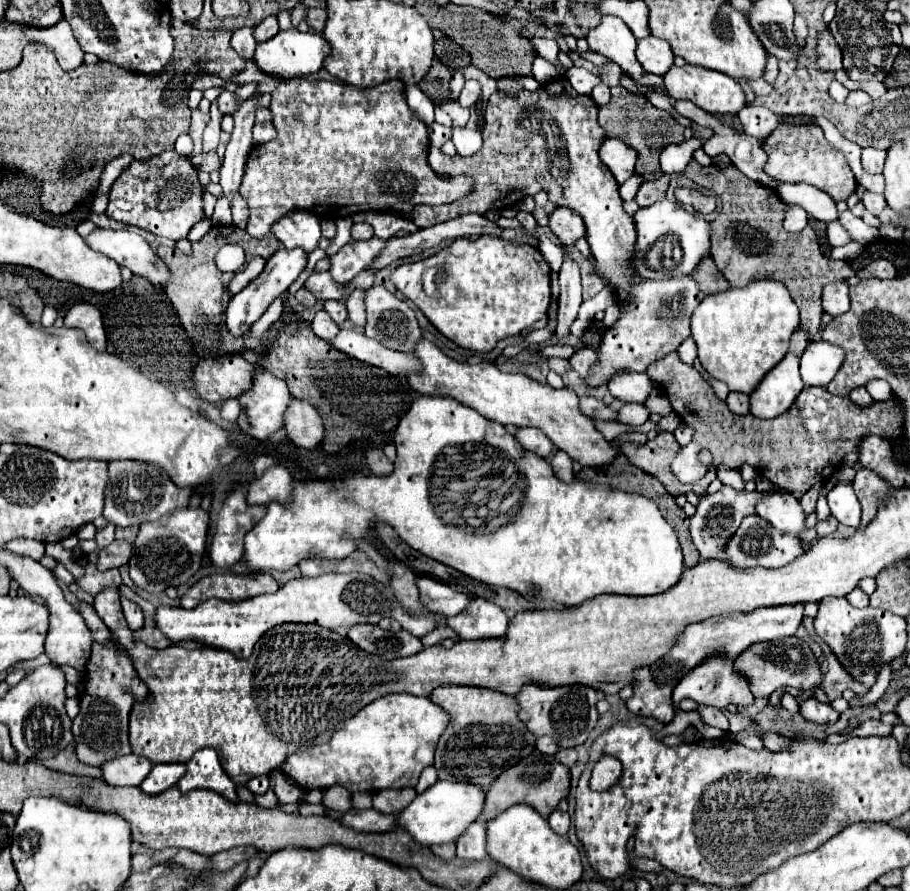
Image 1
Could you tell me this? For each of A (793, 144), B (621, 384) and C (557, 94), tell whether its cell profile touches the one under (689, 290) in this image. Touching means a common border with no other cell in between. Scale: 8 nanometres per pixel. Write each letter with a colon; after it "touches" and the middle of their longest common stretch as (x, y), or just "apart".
A: apart
B: touches (626, 371)
C: touches (628, 293)

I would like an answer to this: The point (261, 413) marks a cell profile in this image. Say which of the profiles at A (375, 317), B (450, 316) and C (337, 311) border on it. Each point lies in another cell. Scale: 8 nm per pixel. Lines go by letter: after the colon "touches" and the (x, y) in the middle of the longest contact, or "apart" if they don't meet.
A: apart
B: apart
C: apart

